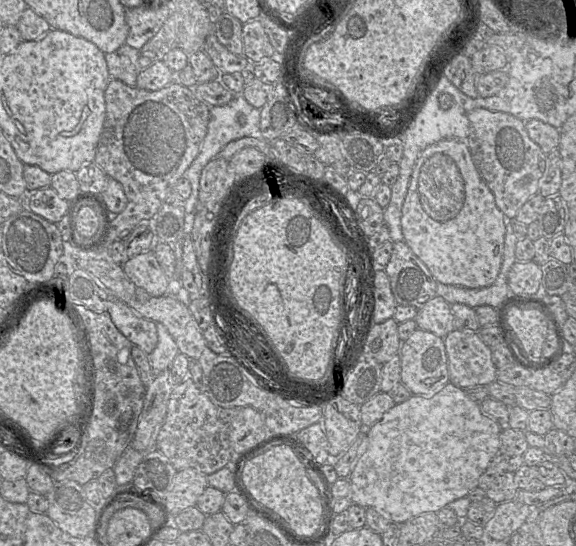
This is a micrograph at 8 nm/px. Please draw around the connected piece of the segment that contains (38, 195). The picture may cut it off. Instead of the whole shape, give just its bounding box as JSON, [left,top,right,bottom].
[21,187,70,223]

